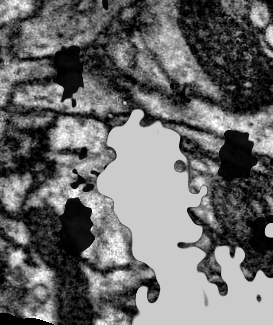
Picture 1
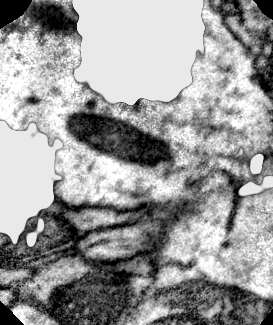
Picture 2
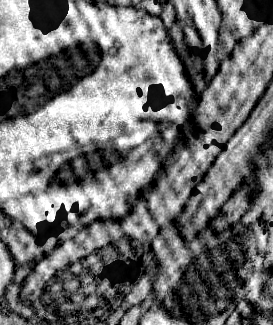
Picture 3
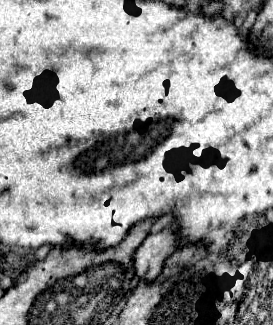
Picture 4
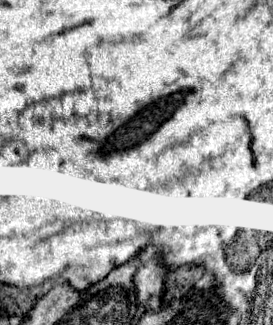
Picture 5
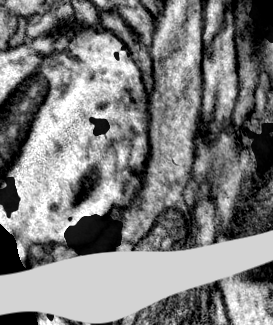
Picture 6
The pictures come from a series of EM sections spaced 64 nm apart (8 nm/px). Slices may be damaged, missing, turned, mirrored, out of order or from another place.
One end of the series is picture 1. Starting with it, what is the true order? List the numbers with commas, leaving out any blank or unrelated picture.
1, 6, 3, 2, 4, 5

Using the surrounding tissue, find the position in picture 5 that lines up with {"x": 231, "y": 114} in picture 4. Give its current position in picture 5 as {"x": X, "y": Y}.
{"x": 227, "y": 88}

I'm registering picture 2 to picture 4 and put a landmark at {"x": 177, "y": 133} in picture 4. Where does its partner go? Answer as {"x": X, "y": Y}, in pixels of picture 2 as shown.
{"x": 187, "y": 165}

